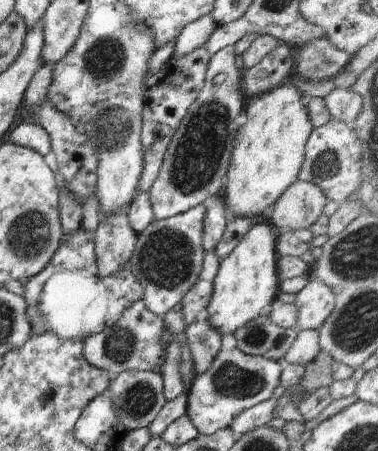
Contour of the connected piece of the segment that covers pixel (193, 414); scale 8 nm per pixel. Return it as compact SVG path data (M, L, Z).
M237 348L220 350L211 366L192 382L188 390L186 415L201 435L231 428L232 420L244 410L273 397L280 381L283 362L245 354Z

